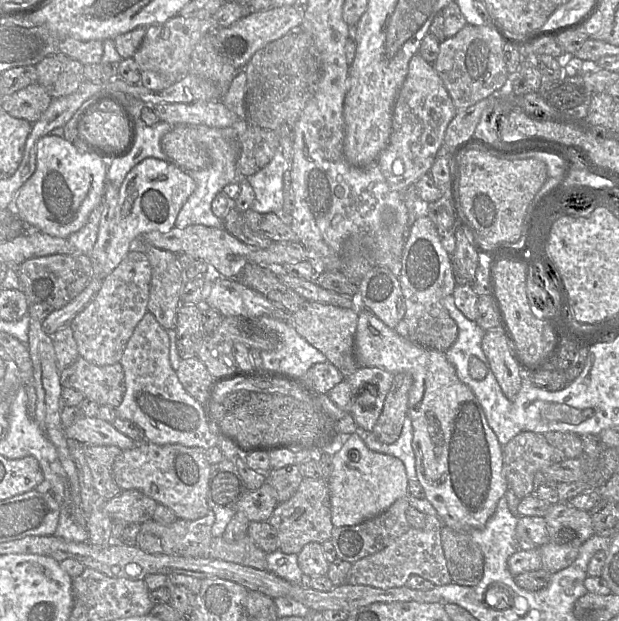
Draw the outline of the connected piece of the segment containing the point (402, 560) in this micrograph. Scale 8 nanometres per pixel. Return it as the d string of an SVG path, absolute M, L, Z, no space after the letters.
M426 515L423 528L411 527L384 549L366 556L351 566L346 584L364 585L378 589L402 587L411 576L420 576L435 586L452 583L442 548L441 529L444 524L438 515Z

